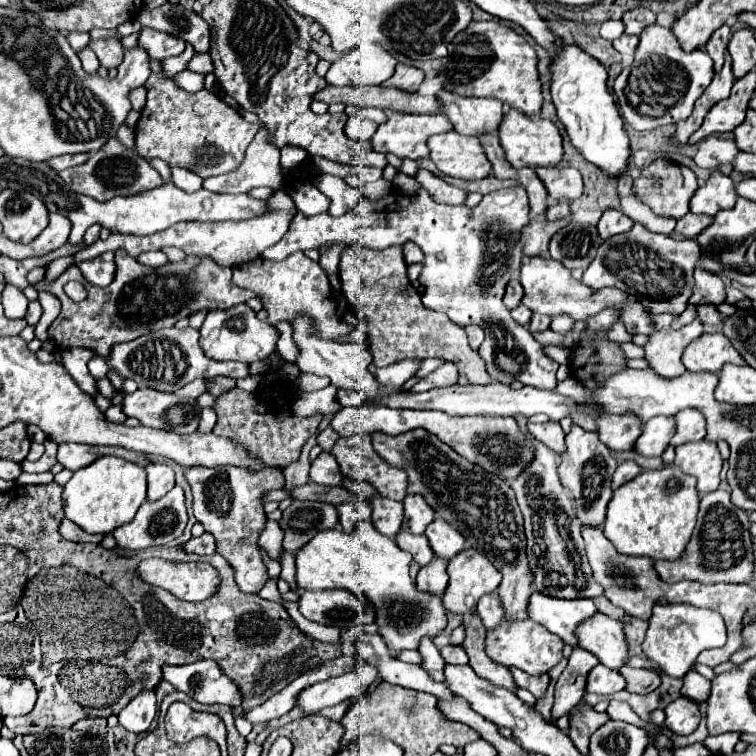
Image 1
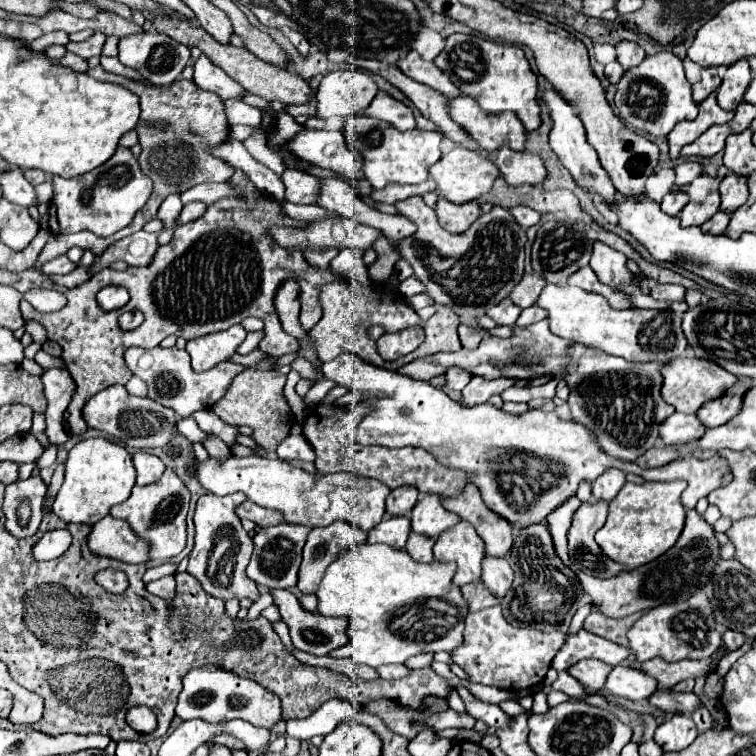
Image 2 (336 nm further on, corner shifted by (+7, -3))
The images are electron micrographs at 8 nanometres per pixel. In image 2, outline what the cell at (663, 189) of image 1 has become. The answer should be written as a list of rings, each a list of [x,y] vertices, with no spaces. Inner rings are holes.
[[[675,189],[675,191],[671,191],[671,193],[667,193],[665,195],[665,199],[663,199],[663,203],[661,203],[661,209],[667,213],[667,215],[679,215],[681,213],[681,209],[685,207],[689,203],[689,195],[685,193],[685,191],[681,191],[681,189]]]

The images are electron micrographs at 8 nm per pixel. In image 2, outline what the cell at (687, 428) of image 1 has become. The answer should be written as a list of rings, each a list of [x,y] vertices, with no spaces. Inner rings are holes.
[[[739,377],[737,383],[723,397],[719,397],[715,401],[707,401],[697,411],[697,417],[701,419],[701,423],[705,427],[719,427],[719,425],[731,421],[735,415],[739,415],[739,409],[743,407],[743,393],[747,393],[747,389],[751,389],[753,385],[755,385],[753,379]]]

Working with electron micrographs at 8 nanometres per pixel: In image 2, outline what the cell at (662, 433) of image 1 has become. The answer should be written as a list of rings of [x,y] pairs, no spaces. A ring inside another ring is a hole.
[[[673,413],[659,427],[659,435],[667,445],[685,445],[685,443],[697,441],[703,433],[705,433],[705,427],[697,419],[697,415],[683,415],[683,413]]]

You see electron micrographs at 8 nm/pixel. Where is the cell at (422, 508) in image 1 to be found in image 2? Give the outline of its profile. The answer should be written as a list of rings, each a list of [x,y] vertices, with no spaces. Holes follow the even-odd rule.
[[[401,485],[397,489],[393,489],[387,497],[387,515],[397,517],[397,515],[409,515],[409,511],[413,509],[413,505],[419,499],[419,491],[411,485]]]

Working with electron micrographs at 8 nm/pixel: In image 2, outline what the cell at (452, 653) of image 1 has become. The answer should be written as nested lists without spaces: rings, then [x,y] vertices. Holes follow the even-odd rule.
[[[383,665],[383,667],[375,669],[375,671],[377,671],[377,675],[379,675],[381,679],[401,679],[401,677],[405,677],[407,673],[411,673],[405,665]]]

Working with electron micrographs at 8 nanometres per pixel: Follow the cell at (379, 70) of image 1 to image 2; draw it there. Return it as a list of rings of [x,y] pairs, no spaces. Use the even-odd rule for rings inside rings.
[[[341,69],[325,75],[317,91],[317,115],[319,117],[351,117],[363,115],[371,105],[377,85],[369,73],[359,69]]]

